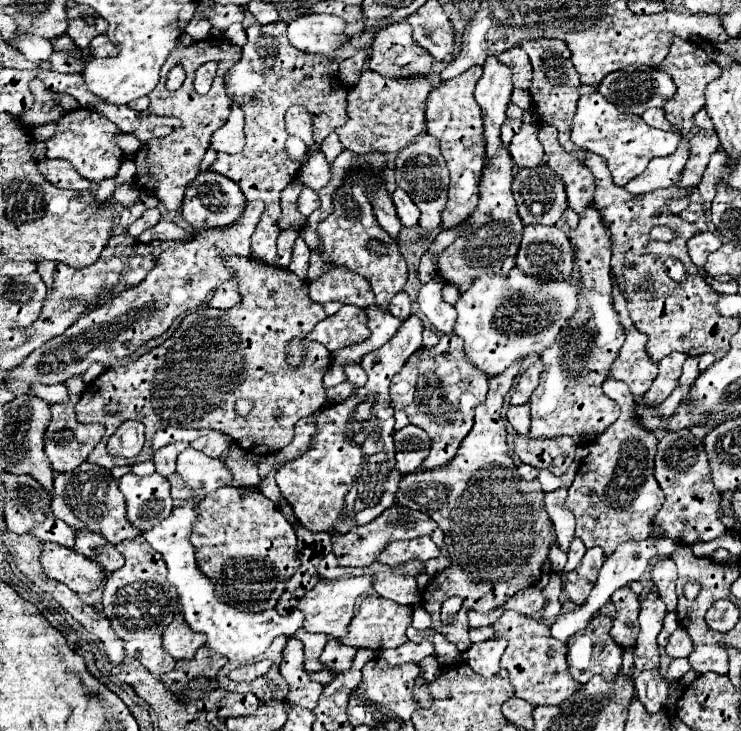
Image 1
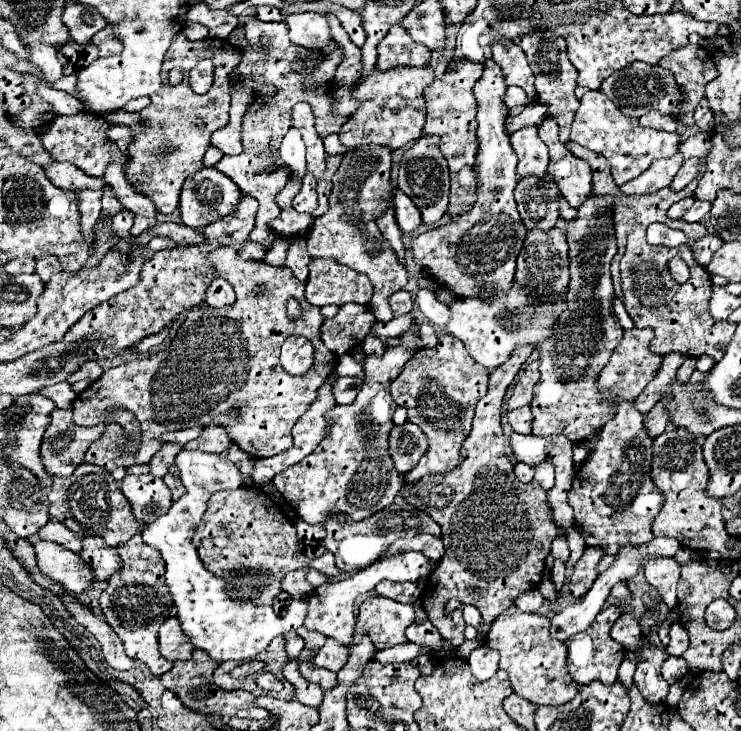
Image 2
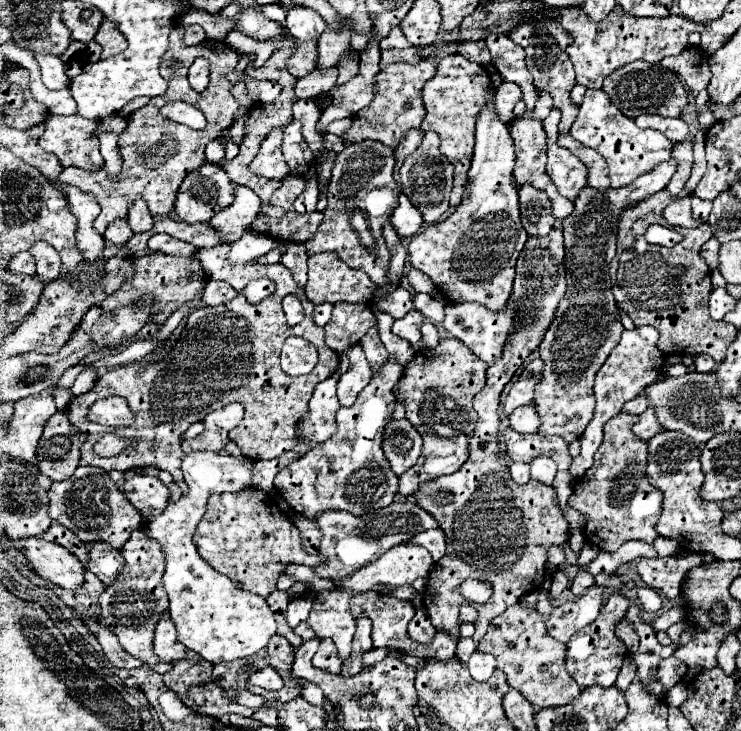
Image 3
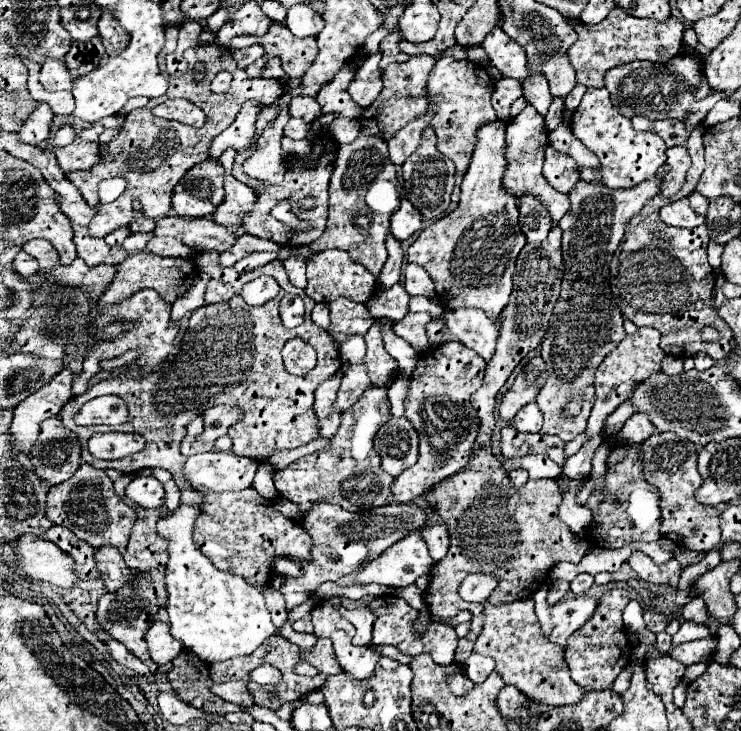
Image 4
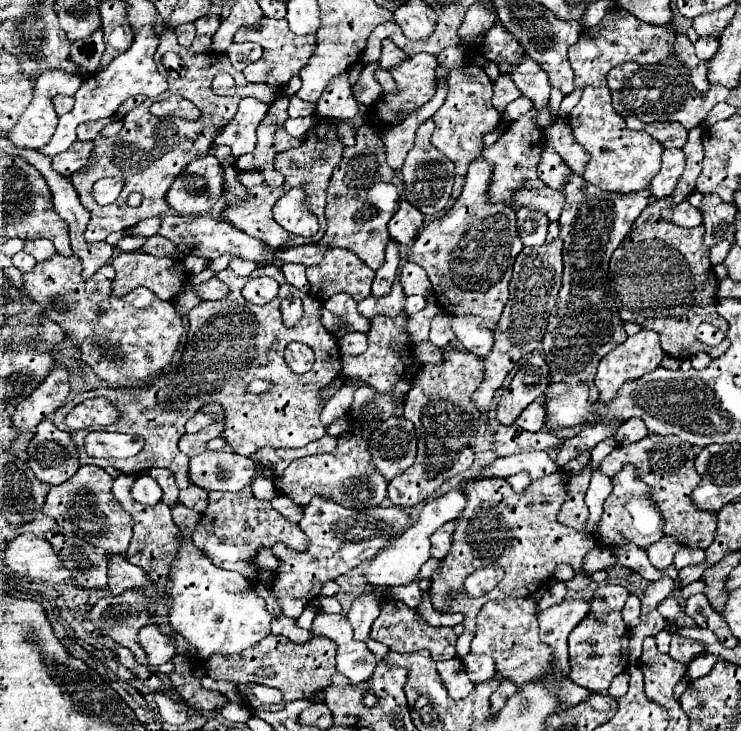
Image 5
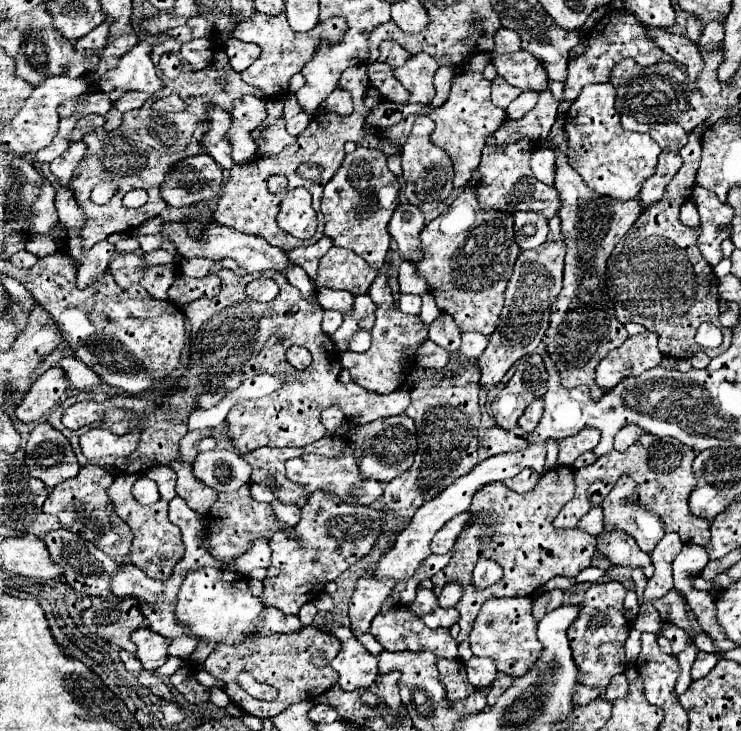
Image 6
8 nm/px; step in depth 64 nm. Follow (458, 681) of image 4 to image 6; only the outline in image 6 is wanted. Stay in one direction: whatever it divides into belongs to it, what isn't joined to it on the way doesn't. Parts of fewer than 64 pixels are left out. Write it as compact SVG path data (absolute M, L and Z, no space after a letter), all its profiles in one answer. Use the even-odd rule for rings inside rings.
M438 660L438 672L442 676L442 684L446 686L448 692L448 700L454 704L456 700L468 698L474 688L468 682L468 676L464 672L464 664L460 660Z

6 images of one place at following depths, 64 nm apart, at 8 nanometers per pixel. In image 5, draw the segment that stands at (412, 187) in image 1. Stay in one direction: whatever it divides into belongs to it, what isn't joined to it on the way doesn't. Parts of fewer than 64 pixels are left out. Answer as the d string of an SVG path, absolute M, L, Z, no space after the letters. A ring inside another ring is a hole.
M428 120L420 130L416 132L416 144L408 152L404 166L402 166L402 176L404 176L404 198L420 208L422 214L438 214L448 206L452 184L454 184L454 164L448 160L436 146L432 146L430 136L434 132L434 122Z

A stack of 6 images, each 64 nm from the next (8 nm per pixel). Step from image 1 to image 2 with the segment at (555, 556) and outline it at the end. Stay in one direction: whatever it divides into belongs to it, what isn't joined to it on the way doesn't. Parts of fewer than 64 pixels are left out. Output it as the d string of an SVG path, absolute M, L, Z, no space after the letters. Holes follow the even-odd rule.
M556 560L556 562L554 562L554 568L552 568L552 580L554 580L554 584L556 584L556 588L558 588L558 590L562 590L564 582L566 582L566 576L564 576L564 570L566 570L564 562Z

